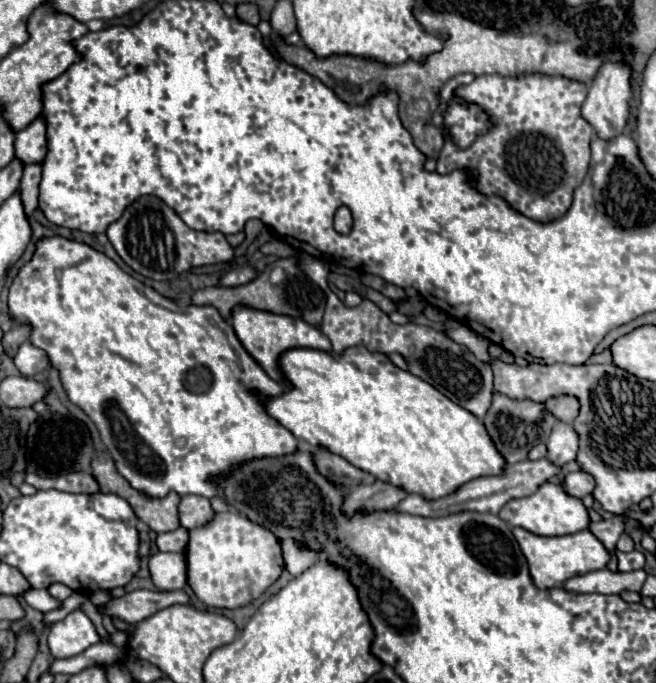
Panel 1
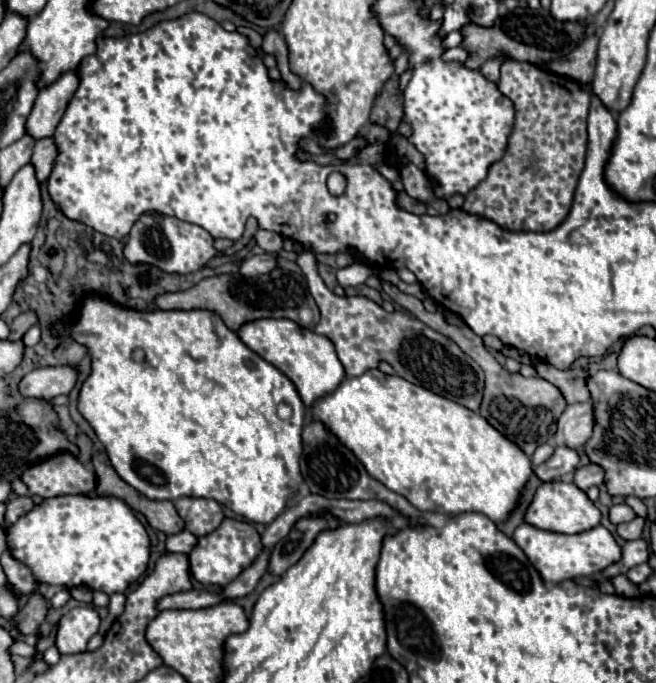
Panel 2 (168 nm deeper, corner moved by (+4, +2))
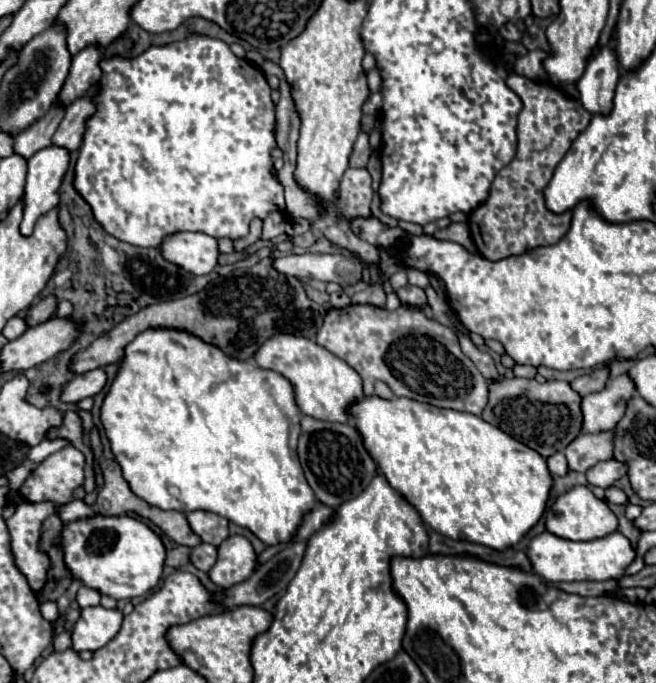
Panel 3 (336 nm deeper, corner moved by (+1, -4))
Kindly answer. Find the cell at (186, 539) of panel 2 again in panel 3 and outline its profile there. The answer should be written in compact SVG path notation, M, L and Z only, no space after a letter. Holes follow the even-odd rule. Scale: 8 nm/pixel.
M201 544L201 546L193 548L191 560L193 560L195 568L207 572L215 564L215 560L217 560L217 546L213 546L213 544Z

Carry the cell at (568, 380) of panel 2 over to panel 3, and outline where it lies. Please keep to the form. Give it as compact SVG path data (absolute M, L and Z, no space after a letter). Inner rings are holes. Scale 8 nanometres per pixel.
M603 366L603 368L593 370L593 376L589 376L589 374L579 376L577 380L571 382L571 386L573 386L581 396L587 396L587 394L591 394L591 392L599 392L599 390L605 386L607 378L609 378L609 368Z

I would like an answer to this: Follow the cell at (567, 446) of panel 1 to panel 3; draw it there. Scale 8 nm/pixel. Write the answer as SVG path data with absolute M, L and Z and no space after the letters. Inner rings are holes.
M627 374L609 380L603 390L583 398L583 430L601 432L613 430L623 418L627 402L635 396L635 384Z

